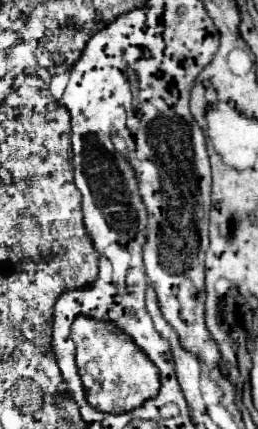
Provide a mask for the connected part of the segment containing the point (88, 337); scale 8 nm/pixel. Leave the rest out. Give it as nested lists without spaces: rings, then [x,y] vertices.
[[[77,317],[71,327],[71,339],[77,351],[75,359],[85,397],[93,409],[103,413],[127,413],[159,393],[159,375],[155,365],[151,365],[151,361],[143,357],[143,351],[109,321]]]

